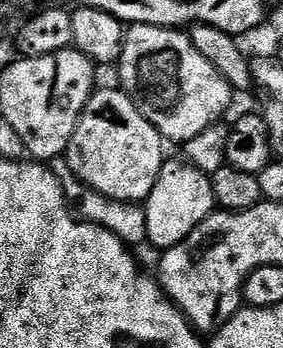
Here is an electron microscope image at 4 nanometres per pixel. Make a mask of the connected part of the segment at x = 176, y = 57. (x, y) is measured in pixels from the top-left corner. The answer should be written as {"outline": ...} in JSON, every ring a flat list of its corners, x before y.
{"outline":[[156,24,130,25,125,32,118,68,122,91,162,134,164,141,176,140,179,146,197,138,210,124,220,123,223,111,231,104,230,82,197,50,183,30,159,28]]}

